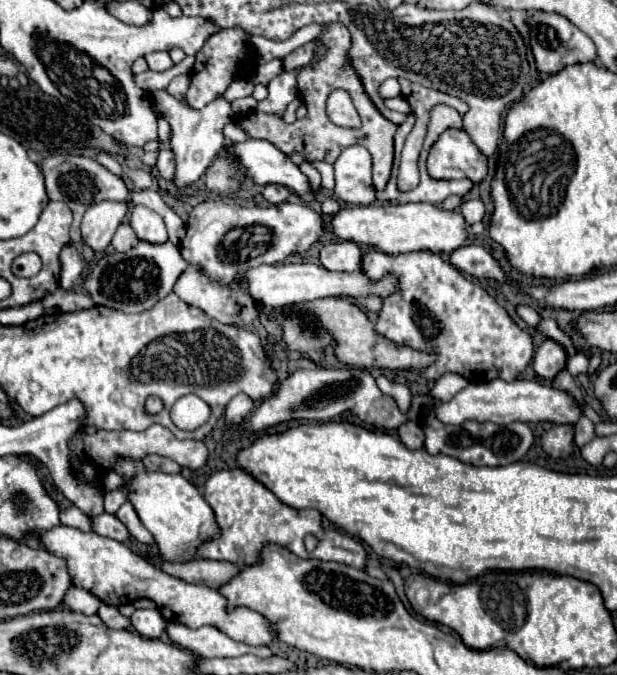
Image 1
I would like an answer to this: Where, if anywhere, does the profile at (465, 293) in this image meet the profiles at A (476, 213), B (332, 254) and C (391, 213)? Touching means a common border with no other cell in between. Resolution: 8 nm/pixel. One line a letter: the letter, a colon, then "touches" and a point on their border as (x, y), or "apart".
A: apart
B: touches (361, 260)
C: touches (403, 253)

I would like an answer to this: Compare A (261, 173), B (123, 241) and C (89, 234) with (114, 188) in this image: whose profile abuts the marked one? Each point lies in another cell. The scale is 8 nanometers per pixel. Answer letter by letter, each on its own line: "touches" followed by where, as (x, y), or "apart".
A: apart
B: apart
C: touches (102, 201)

